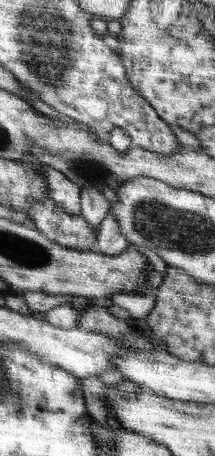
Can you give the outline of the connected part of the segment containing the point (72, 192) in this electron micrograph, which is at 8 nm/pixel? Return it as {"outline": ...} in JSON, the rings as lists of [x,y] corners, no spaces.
{"outline":[[[45,165],[43,169],[47,187],[49,187],[49,199],[69,214],[79,215],[81,210],[81,187],[71,182],[64,174]]]}

